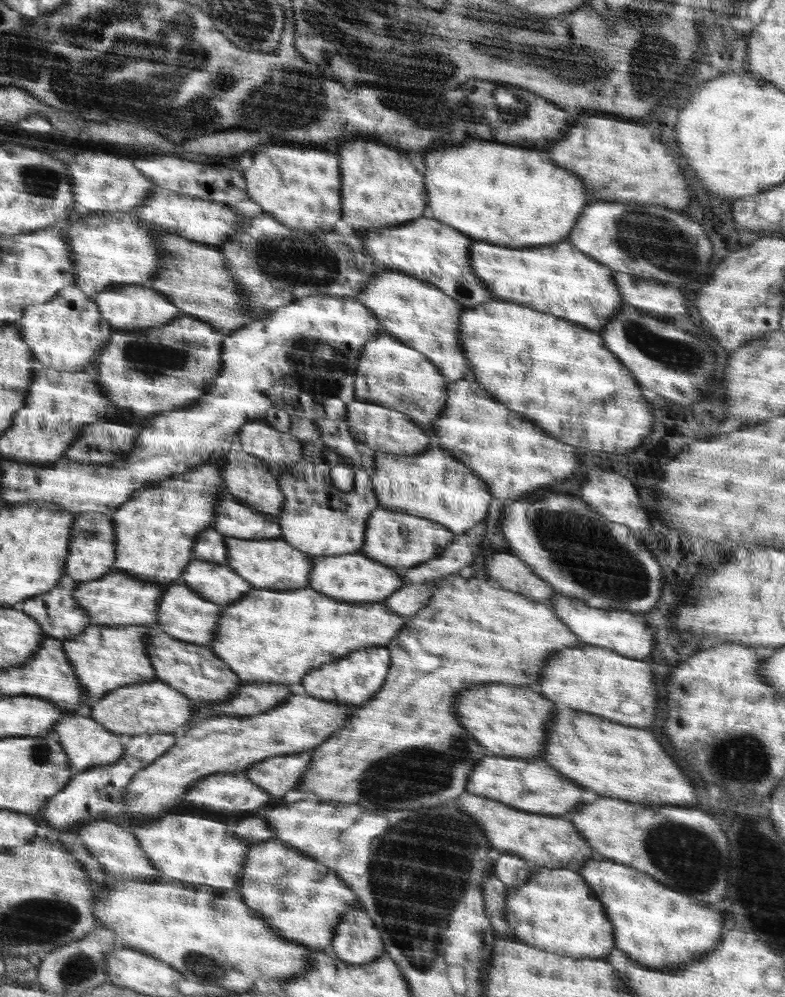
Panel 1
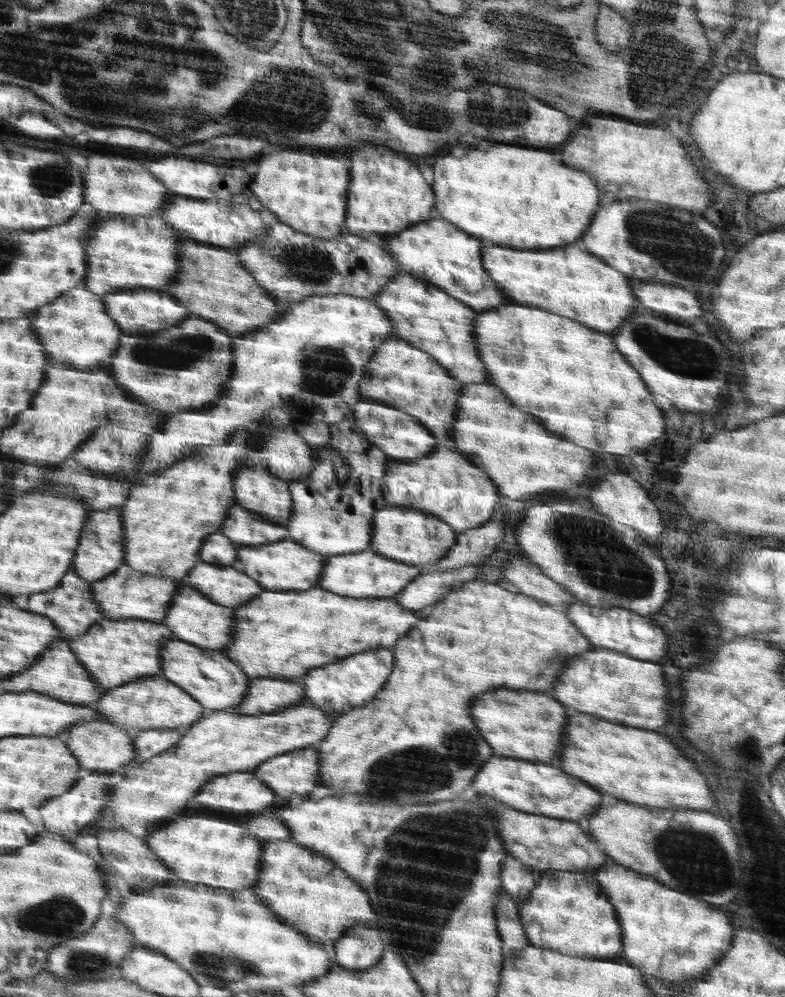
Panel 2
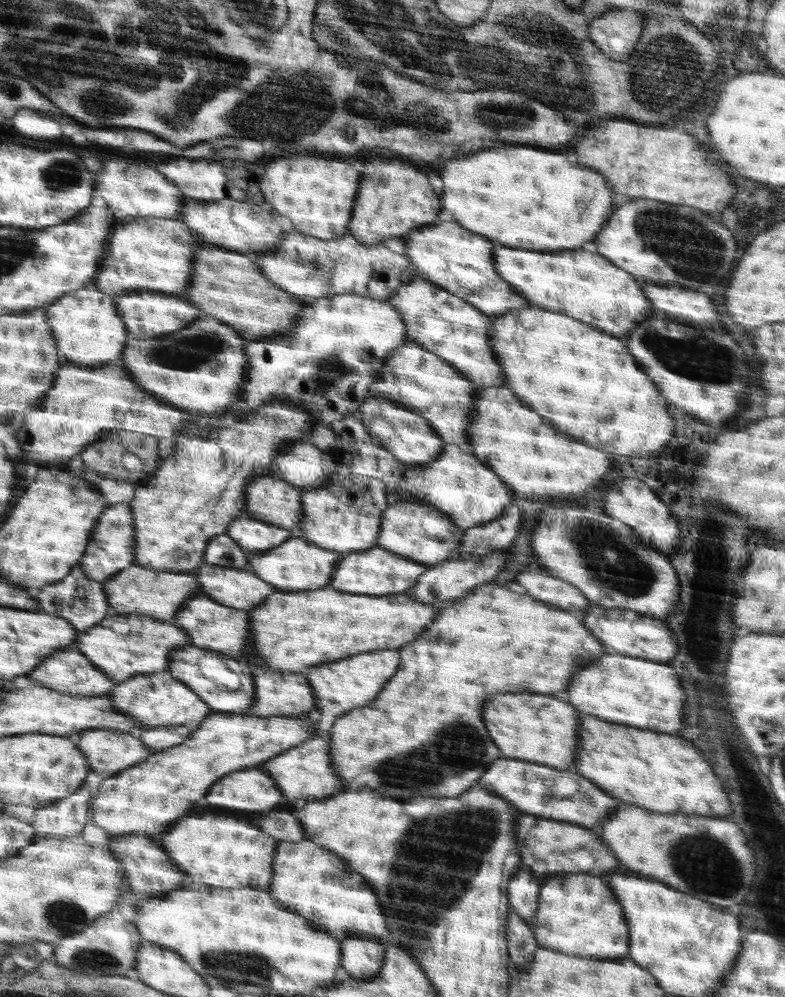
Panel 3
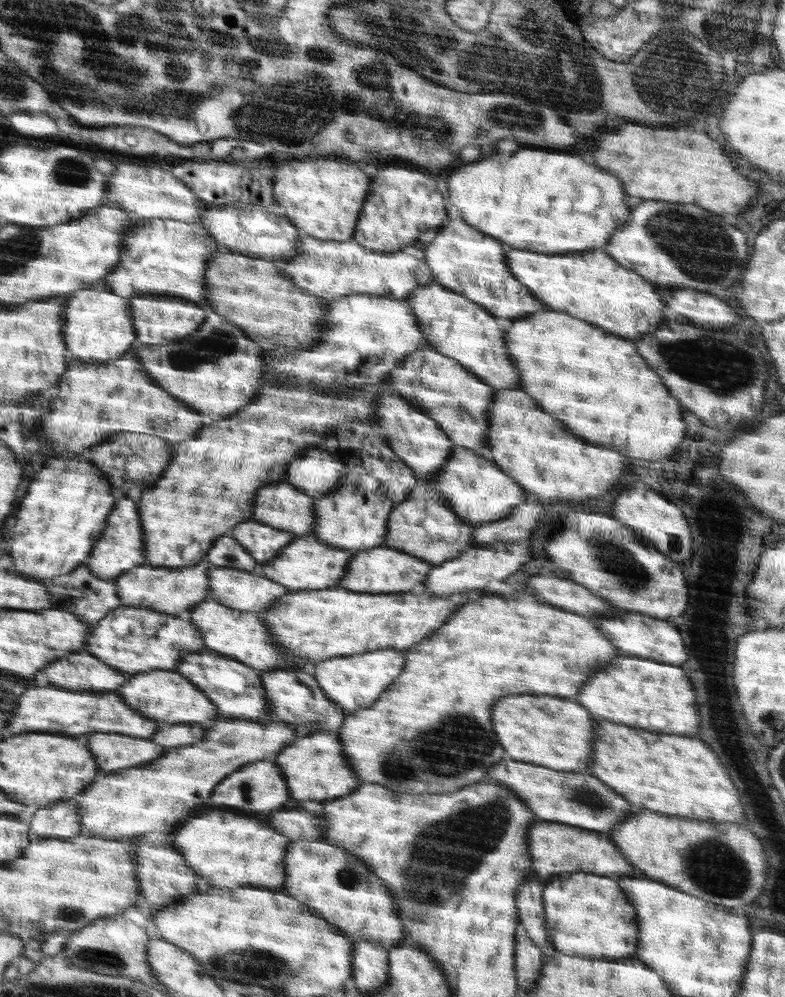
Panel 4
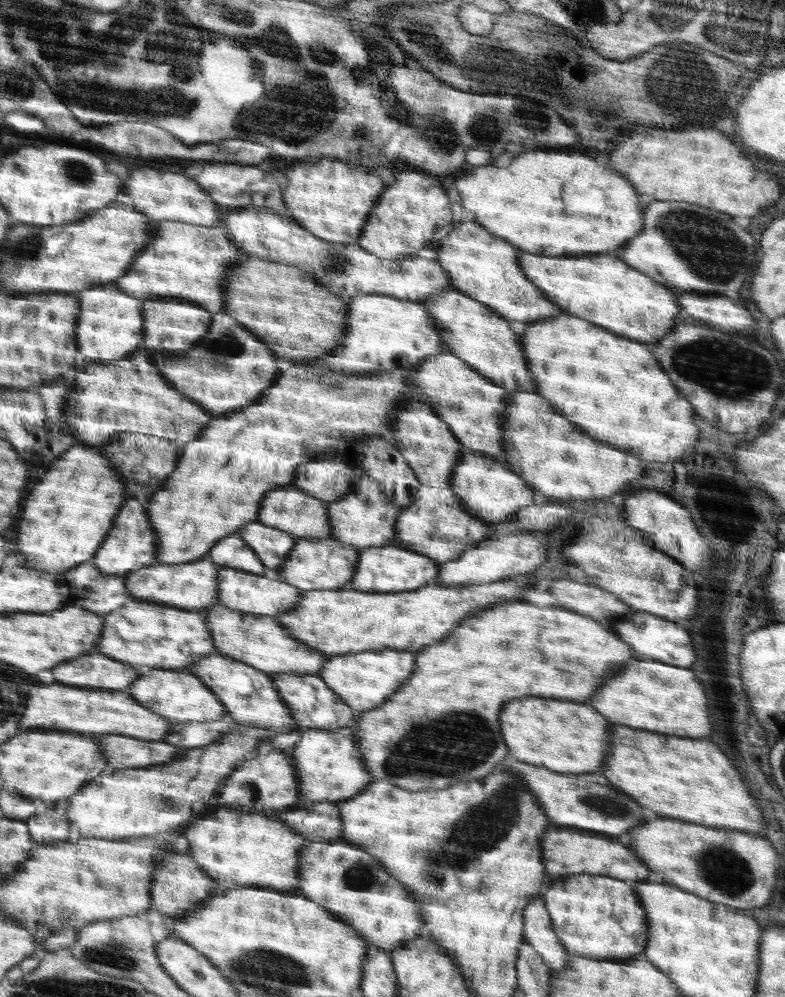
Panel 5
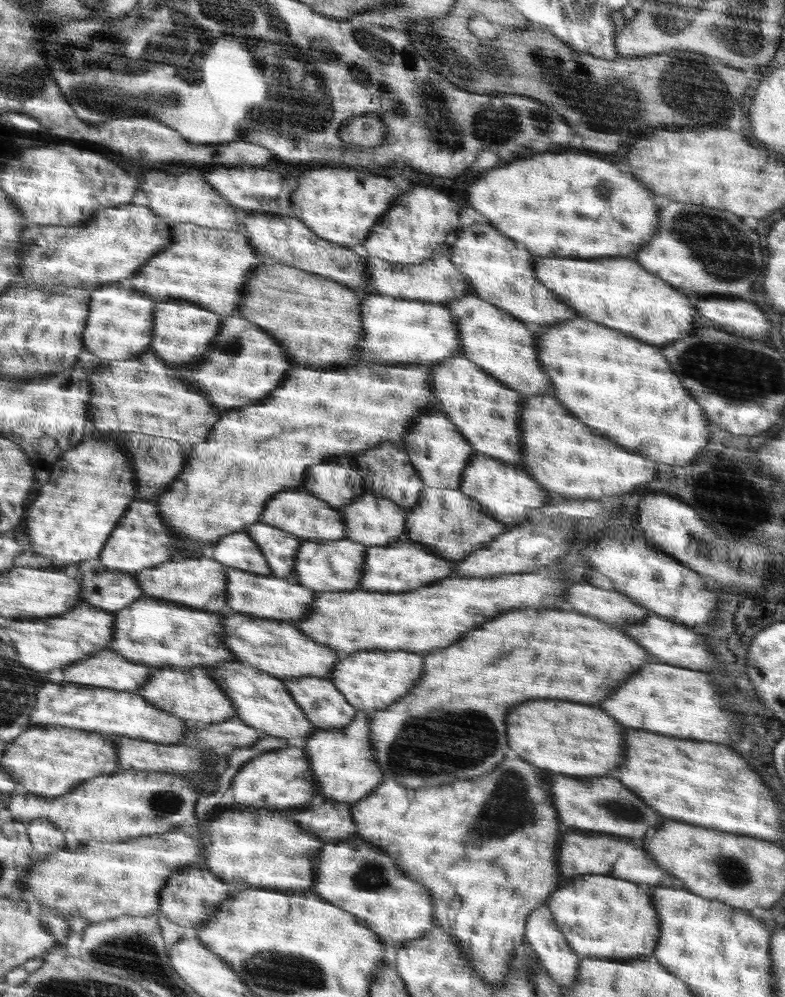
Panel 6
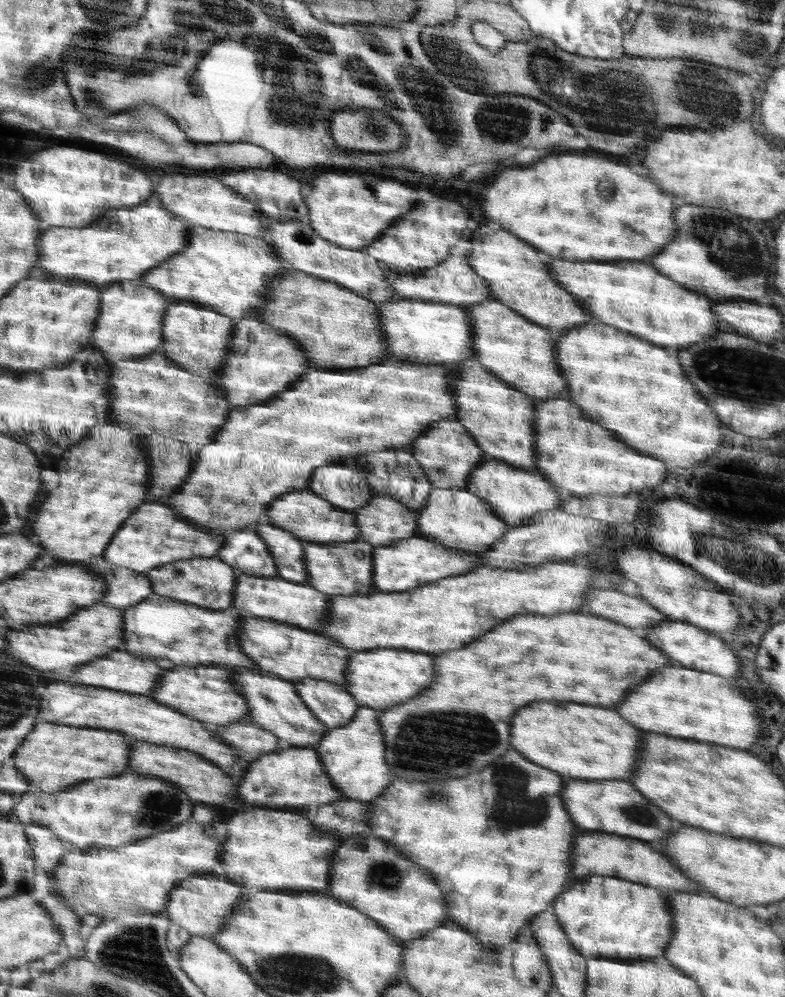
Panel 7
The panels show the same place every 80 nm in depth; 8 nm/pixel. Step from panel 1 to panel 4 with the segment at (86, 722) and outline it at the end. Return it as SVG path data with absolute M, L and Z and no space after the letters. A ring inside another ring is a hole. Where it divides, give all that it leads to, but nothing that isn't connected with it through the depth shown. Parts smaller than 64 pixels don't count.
M90 733L88 742L100 772L106 775L146 764L163 755L166 750L164 746L154 744L149 738L120 733Z

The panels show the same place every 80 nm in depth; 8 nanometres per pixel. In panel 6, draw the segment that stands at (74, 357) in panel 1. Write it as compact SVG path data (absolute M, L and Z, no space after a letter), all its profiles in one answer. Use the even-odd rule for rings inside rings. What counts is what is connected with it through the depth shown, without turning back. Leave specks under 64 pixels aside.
M124 283L103 285L89 291L88 325L84 349L105 361L131 359L149 350L153 342L153 310L156 302L148 294L134 291Z

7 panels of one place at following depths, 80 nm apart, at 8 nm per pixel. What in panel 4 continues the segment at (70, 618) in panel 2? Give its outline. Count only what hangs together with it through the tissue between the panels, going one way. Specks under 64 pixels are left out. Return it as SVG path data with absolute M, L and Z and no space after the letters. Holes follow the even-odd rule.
M85 564L60 578L54 577L50 580L52 582L45 582L45 586L48 586L51 602L54 602L52 609L68 610L72 614L77 614L77 617L87 624L97 623L109 611L121 606L121 600L113 583L114 579L104 580L94 576Z

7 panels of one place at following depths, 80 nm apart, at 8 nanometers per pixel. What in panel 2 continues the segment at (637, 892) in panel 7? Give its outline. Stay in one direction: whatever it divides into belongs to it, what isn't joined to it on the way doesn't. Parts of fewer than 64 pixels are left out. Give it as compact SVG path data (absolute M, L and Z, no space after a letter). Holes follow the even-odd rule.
M545 870L538 873L538 876L534 892L528 895L527 901L518 906L522 928L527 934L529 944L580 958L619 958L624 952L624 931L621 929L621 920L618 920L616 907L601 890L596 879L587 872L564 870Z

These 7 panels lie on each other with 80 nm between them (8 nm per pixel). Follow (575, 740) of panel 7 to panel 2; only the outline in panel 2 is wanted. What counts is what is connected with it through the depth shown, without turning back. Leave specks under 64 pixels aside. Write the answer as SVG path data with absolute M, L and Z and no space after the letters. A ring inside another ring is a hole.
M506 688L490 690L490 692L478 694L478 698L474 698L470 714L474 714L474 724L478 726L480 734L486 738L486 742L490 746L494 746L494 754L498 754L498 756L550 762L556 758L558 750L562 748L560 736L562 736L562 732L564 732L562 728L566 724L566 710L560 702L552 700L546 694L528 692L528 690L506 690Z

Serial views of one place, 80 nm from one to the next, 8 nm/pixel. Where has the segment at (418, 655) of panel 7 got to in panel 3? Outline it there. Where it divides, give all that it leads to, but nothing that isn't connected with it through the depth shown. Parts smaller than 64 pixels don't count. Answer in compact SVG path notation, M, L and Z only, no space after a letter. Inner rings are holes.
M398 649L376 650L373 653L363 653L340 659L330 663L324 663L322 666L310 668L308 677L312 685L318 707L319 715L314 720L314 730L316 735L327 735L334 721L343 714L352 709L360 709L368 706L376 700L384 684L395 676L401 662L401 652Z

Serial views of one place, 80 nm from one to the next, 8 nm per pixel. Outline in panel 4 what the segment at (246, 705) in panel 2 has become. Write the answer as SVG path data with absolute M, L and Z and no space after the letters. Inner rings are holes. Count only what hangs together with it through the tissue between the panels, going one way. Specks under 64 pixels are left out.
M276 670L276 672L260 672L261 681L264 682L266 698L269 698L269 714L276 721L287 724L305 725L314 724L320 730L336 731L345 720L348 712L342 710L335 702L329 700L328 695L321 689L316 676L306 674L302 670Z

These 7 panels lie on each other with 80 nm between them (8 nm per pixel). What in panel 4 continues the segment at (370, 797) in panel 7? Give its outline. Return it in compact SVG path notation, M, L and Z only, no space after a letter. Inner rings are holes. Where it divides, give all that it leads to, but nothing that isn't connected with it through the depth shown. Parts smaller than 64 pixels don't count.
M339 729L336 731L316 730L310 735L296 739L292 745L282 749L274 759L281 773L285 774L290 798L299 802L332 801L338 797L345 797L362 784L349 766L349 759L345 756L345 749L339 738Z

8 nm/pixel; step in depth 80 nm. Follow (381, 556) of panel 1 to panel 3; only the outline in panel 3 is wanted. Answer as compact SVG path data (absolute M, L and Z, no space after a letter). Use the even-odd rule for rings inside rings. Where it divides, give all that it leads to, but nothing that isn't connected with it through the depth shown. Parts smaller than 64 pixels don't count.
M412 500L400 501L400 502L393 501L392 504L389 506L389 509L386 510L384 515L382 515L381 532L378 536L378 542L377 542L376 546L382 547L384 550L393 551L394 554L402 555L406 559L412 559L414 562L424 563L427 566L434 566L436 564L438 564L438 562L444 563L444 562L452 559L454 554L456 553L456 550L458 548L460 548L460 546L462 546L462 538L464 538L464 530L458 530L458 528L456 528L456 526L454 526L454 524L452 524L452 522L448 522L448 534L446 534L446 536L436 536L436 538L430 538L430 536L428 536L428 534L426 534L426 530L424 530L424 528L422 528L422 526L420 526L420 524L422 524L422 518L424 518L424 516L426 516L426 514L430 514L430 516L432 516L432 518L430 518L430 520L438 520L438 518L440 518L440 520L442 520L442 522L448 522L448 520L452 519L448 515L446 515L444 512L438 511L437 508L432 507L430 504L416 503L416 501L412 501Z

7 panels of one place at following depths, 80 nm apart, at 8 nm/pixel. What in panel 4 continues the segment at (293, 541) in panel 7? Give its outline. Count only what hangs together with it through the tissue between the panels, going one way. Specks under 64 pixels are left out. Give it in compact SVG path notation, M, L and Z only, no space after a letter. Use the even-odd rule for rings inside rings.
M250 520L236 525L232 536L245 548L245 551L255 558L259 565L273 561L281 550L294 539L288 531L271 527L266 523Z

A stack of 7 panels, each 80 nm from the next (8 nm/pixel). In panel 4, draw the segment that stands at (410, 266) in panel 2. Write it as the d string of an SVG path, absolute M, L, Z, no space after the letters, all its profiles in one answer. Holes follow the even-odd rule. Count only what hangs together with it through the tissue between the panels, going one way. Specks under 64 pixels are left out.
M450 219L446 226L422 238L417 246L423 250L426 266L433 271L434 283L465 295L485 307L490 314L512 320L549 309L509 271L506 252L502 248L504 244L496 238L484 236L483 232L468 226L463 219Z

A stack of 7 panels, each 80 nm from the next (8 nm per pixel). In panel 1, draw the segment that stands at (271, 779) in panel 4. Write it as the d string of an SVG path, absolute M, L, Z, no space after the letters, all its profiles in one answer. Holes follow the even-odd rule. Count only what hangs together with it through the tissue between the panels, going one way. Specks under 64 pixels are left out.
M217 772L196 782L187 790L185 799L190 806L194 804L224 810L254 810L270 802L270 794L244 772Z

